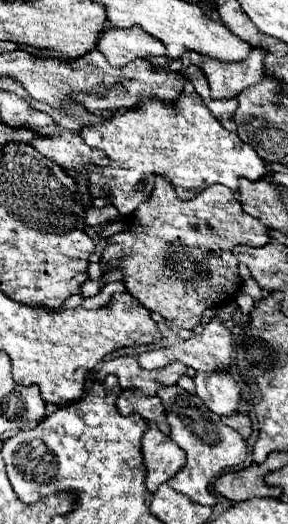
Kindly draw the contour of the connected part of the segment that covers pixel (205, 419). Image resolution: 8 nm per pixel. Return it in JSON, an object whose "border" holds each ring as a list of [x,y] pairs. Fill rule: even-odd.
{"border":[[[174,385],[174,387],[160,387],[158,395],[160,395],[162,403],[164,403],[166,417],[168,417],[168,423],[172,427],[170,437],[188,455],[188,461],[182,467],[182,471],[178,471],[168,481],[168,485],[174,487],[178,493],[188,495],[194,503],[214,507],[218,503],[218,497],[214,493],[214,479],[218,479],[220,475],[224,475],[232,467],[236,467],[236,465],[246,461],[246,455],[248,455],[246,441],[238,435],[238,431],[234,431],[228,425],[224,425],[222,419],[218,415],[214,415],[202,403],[202,399],[198,399],[196,395],[186,393],[178,385]]]}

